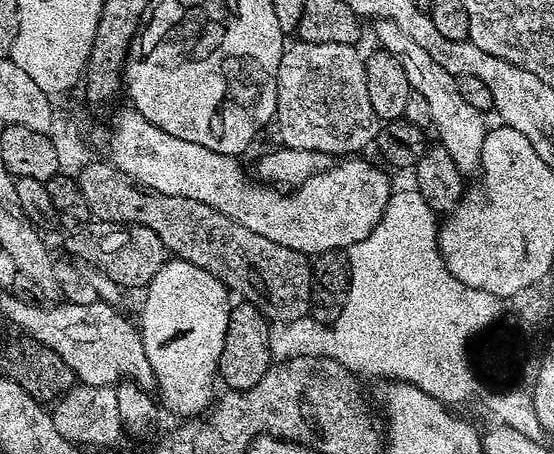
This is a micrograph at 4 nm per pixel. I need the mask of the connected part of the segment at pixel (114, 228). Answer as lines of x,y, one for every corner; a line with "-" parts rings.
92,220
80,230
71,231
69,238
72,239
68,242
68,250
73,254
69,254
73,259
79,260
85,267
93,266
91,269
95,273
110,276
110,280
121,288
146,288
170,260
166,244
162,244
162,240
158,240
157,234
150,232
150,228
141,226

